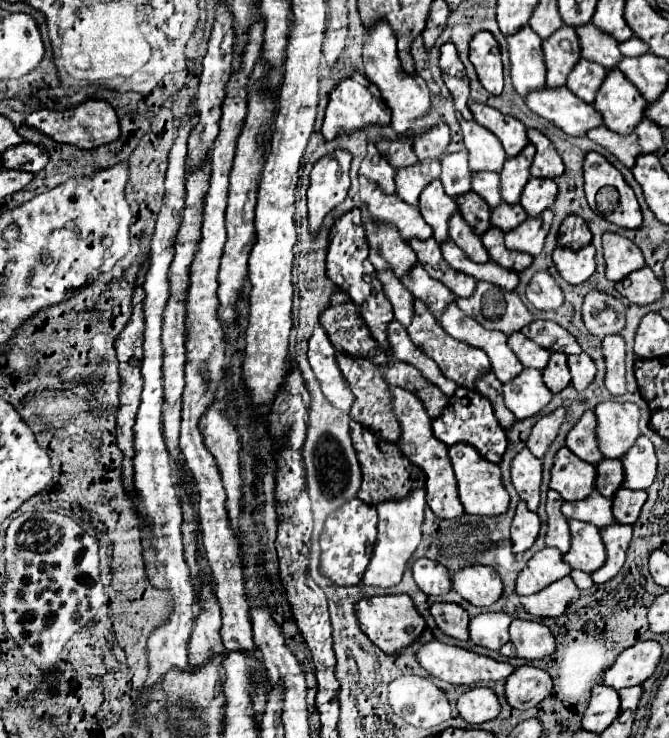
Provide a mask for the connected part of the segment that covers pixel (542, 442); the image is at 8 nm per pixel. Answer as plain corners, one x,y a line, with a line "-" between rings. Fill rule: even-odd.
558,407
556,411
544,415
534,427
532,427
532,433
528,437
528,449
538,457
542,459
546,449
550,447
550,443
556,439
558,435
558,429
560,425
564,423
566,419
566,409
564,407

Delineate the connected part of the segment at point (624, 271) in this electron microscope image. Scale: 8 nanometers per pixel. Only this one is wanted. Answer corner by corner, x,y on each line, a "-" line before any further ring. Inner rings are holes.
604,233
604,261
606,261
606,277
610,281
622,281
628,273
646,267
644,255
640,249
626,237
616,233

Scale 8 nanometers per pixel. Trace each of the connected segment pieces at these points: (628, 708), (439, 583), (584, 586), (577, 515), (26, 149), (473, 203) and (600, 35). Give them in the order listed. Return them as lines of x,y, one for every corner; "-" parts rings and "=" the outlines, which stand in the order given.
634,685
634,687
628,687
628,689
620,689
618,695
620,695
620,701
622,701
622,705
620,705
622,715
620,717
628,717
638,707
638,701
642,697
642,687
640,685
=
416,559
412,565
414,581
426,595
446,595
452,587
450,573
432,559
=
572,571
572,573
570,573
570,577
574,579
574,583
576,583
582,591
588,591
588,589
592,589
592,587
594,587
592,577
590,577
588,573
584,573
584,571
=
592,491
586,499
576,501
576,503
564,503
562,513
566,519
578,519
592,523
596,527
606,527
612,525
614,513
612,513
612,499
602,497
598,491
=
22,141
16,145
16,149
6,149
2,153
2,165
6,169
22,169
38,173
48,163
48,153
40,149
40,145
28,145
28,141
=
464,193
464,197
456,197
456,203
460,215
468,221
476,235
484,235
490,229
490,207
478,197
478,193
=
592,23
576,29
576,33
580,37
582,57
588,61
600,63
606,71
614,69
620,63
620,59
624,57
618,49
618,41
608,37
604,31
596,29

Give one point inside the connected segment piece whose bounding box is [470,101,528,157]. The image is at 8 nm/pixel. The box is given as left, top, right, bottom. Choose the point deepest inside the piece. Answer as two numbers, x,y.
512,134

